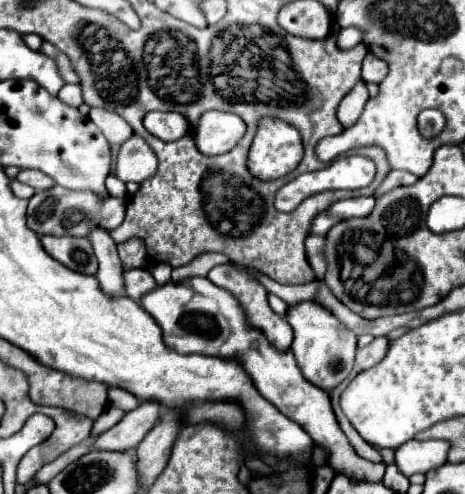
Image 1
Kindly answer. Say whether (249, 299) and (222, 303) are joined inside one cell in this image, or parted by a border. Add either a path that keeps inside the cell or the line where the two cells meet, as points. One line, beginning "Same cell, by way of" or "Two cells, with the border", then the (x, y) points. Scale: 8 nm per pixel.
Two cells, with the border (209, 279), (215, 286), (222, 288), (224, 291), (231, 293), (232, 297), (235, 297), (235, 300), (239, 302), (244, 310), (247, 324), (251, 327)

